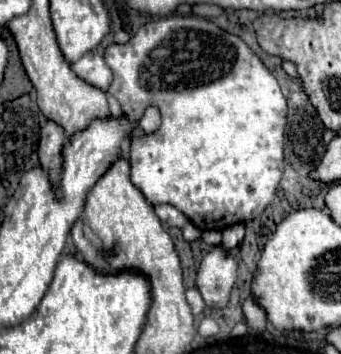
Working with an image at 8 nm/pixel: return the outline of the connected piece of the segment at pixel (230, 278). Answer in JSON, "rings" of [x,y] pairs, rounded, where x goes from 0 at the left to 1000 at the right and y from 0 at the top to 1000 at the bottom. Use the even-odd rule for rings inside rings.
{"rings":[[[628,698],[587,743],[575,811],[610,873],[657,873],[674,850],[674,822],[692,799],[698,703],[657,715]]]}

